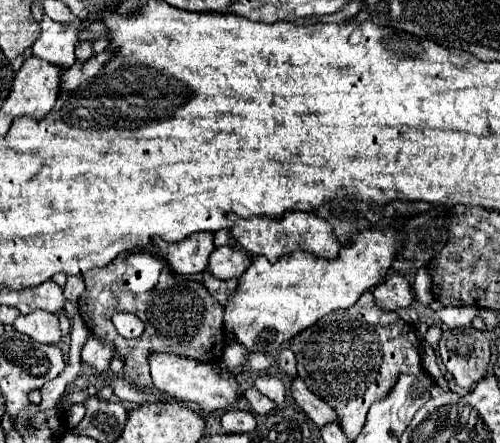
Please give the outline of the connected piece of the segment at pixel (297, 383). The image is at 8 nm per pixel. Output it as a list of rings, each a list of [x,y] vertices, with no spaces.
[[[294,378],[292,384],[290,384],[290,392],[296,400],[296,404],[306,412],[306,416],[318,424],[318,426],[324,426],[324,424],[330,424],[330,422],[336,422],[336,416],[334,416],[334,408],[330,408],[324,400],[320,400],[318,396],[314,396],[306,384],[302,382],[302,378]]]

